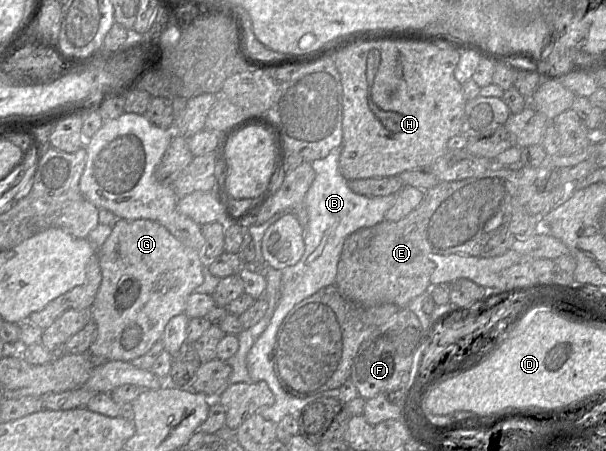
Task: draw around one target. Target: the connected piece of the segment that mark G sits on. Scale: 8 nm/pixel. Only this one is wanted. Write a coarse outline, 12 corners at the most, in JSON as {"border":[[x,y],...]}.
{"border":[[147,219],[97,250],[95,362],[161,339],[204,281],[199,252]]}

